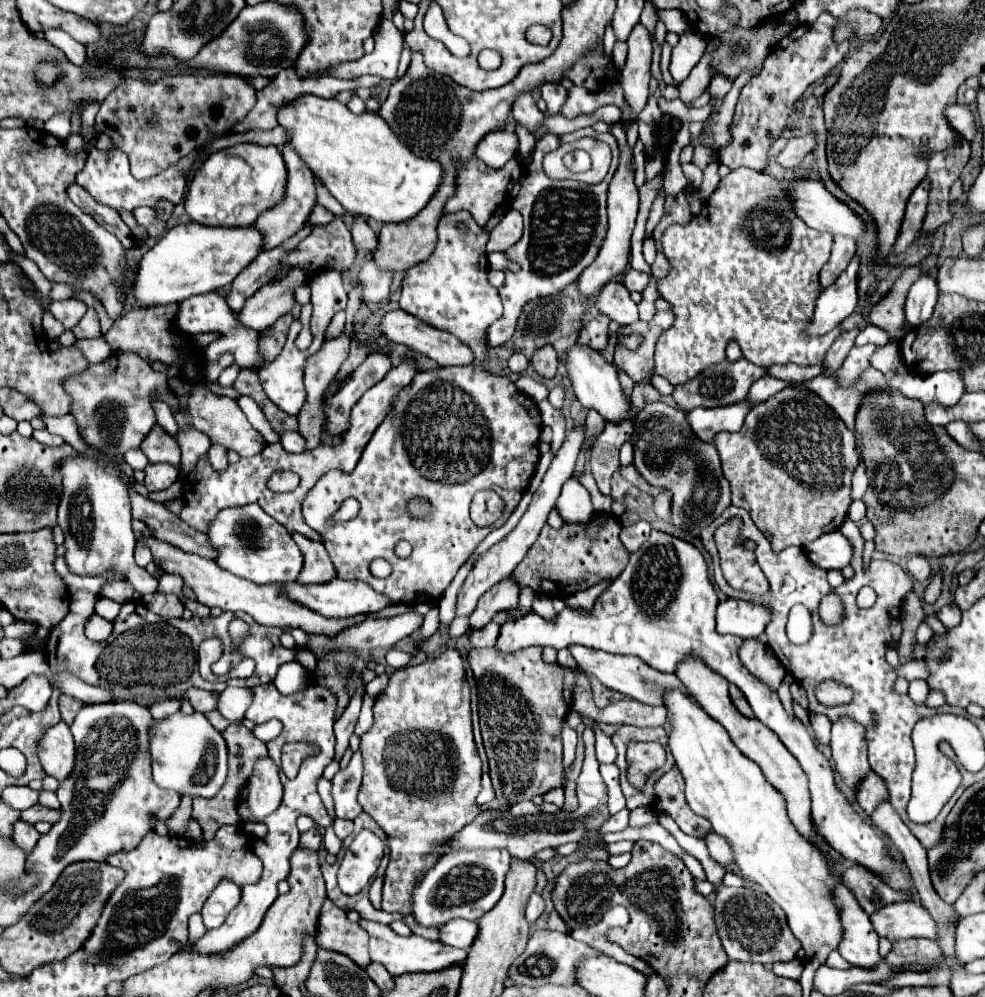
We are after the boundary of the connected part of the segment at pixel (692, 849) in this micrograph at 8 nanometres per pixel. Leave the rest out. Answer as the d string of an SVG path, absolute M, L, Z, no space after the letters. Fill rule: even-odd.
M661 814L659 824L671 832L671 836L679 842L679 846L688 854L699 858L703 866L706 878L715 885L715 922L719 930L719 938L723 942L723 948L733 962L759 962L765 966L771 966L773 962L789 962L797 956L797 950L801 944L791 934L791 928L787 924L787 918L783 910L763 892L755 892L753 888L727 888L723 886L722 880L726 870L709 858L707 846L703 839L687 836L679 830L679 826L673 822L673 818Z

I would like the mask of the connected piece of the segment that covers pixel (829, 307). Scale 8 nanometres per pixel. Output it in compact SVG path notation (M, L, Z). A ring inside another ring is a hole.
M853 258L847 270L827 290L819 294L809 334L827 334L855 310L859 300L857 270L859 270L859 260Z

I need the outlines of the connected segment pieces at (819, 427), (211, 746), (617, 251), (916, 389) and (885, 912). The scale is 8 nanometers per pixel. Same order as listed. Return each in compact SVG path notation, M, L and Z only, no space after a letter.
M801 384L777 392L751 408L739 432L721 432L713 444L731 484L731 504L745 508L755 526L771 534L775 552L839 530L851 504L851 476L859 454L855 434L815 392Z
M173 714L151 728L153 780L159 788L171 788L181 796L213 798L227 778L227 744L219 730L203 714Z
M611 124L611 134L617 138L619 142L619 150L621 150L621 162L619 162L619 168L609 184L609 232L607 232L607 238L603 242L603 248L601 252L597 254L597 258L593 260L593 264L581 274L579 278L579 292L585 294L585 296L597 296L601 292L601 288L613 280L615 276L623 274L625 268L627 268L627 262L629 262L629 246L631 246L631 232L635 228L635 218L637 218L637 208L639 208L639 194L635 190L635 184L633 184L633 178L635 174L629 170L629 160L633 158L631 154L631 148L627 144L627 136L621 128L621 124Z
M955 370L937 372L931 376L891 376L891 388L901 390L907 398L915 398L921 404L929 404L931 400L937 400L943 406L953 406L959 402L959 398L965 394L965 384L961 382L961 374Z
M895 902L875 910L869 918L875 932L891 942L905 938L937 938L937 924L919 902Z

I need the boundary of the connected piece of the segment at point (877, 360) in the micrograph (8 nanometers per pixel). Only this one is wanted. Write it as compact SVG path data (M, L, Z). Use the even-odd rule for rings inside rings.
M891 342L887 346L881 346L873 352L873 356L869 358L869 364L883 372L883 374L889 374L889 372L895 372L901 364L903 364L903 358L901 358L901 352L899 352L899 344Z

